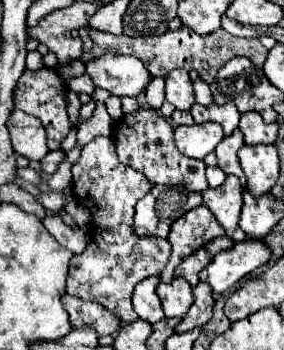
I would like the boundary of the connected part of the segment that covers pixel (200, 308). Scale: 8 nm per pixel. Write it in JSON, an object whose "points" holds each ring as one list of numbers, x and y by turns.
{"points":[[199,282,193,288,193,296,195,296,195,302,189,308,189,312,185,314,185,318,181,320,181,324,175,328,175,332,189,332,197,326,203,326,207,320,211,320,213,302,215,302,211,286,205,284,205,282]]}

